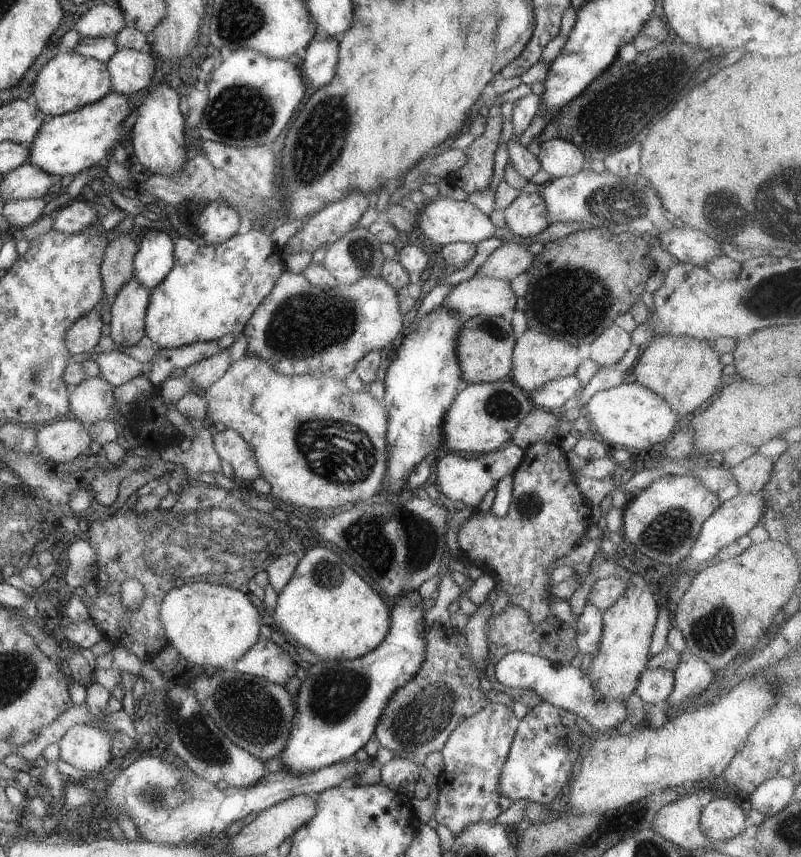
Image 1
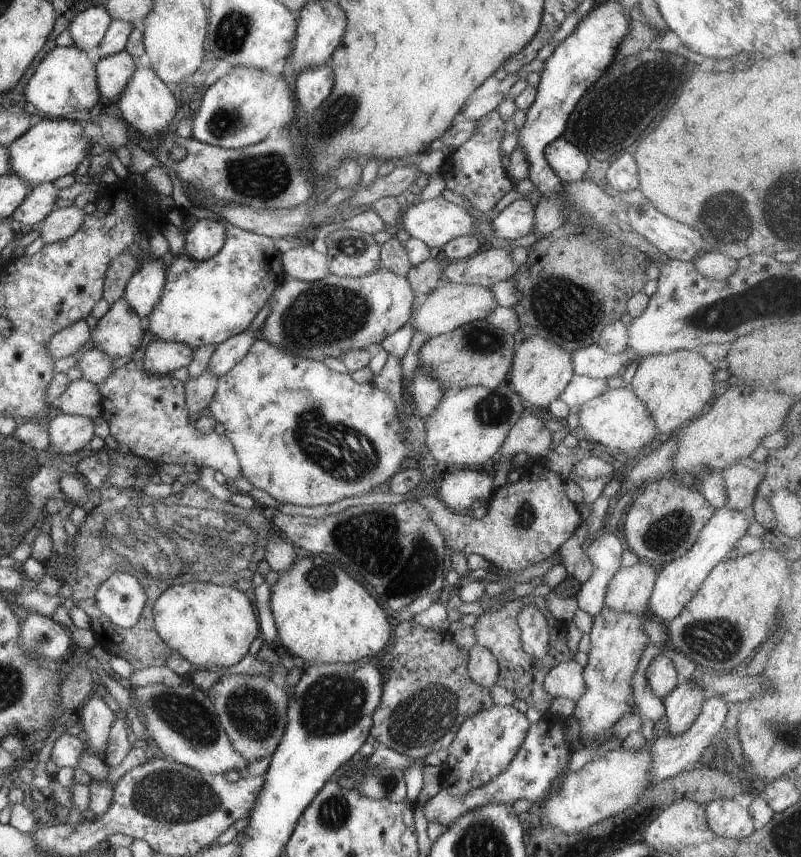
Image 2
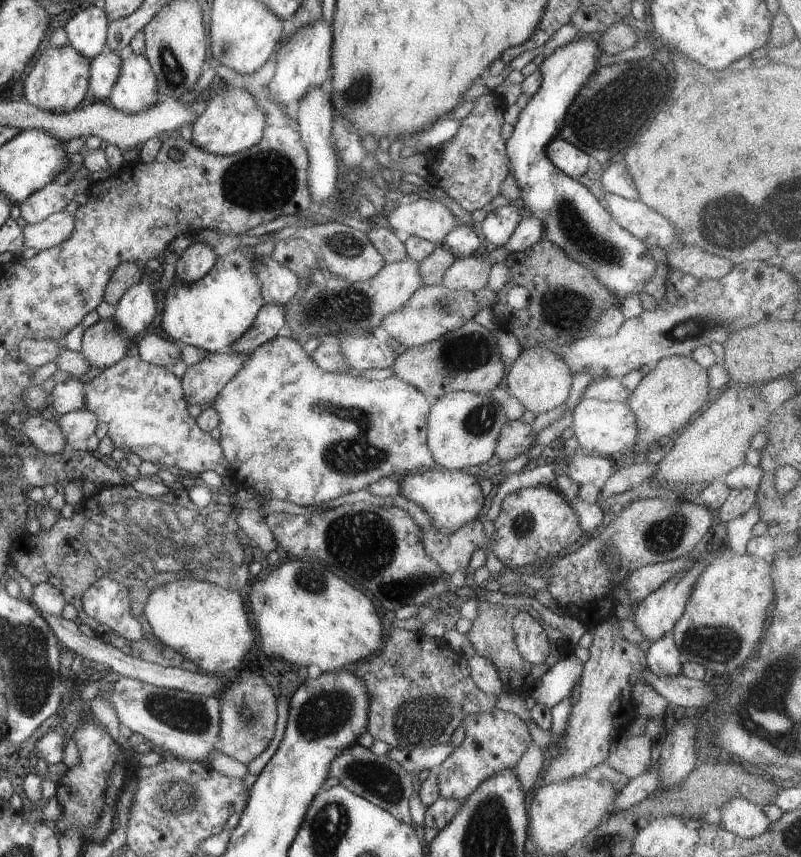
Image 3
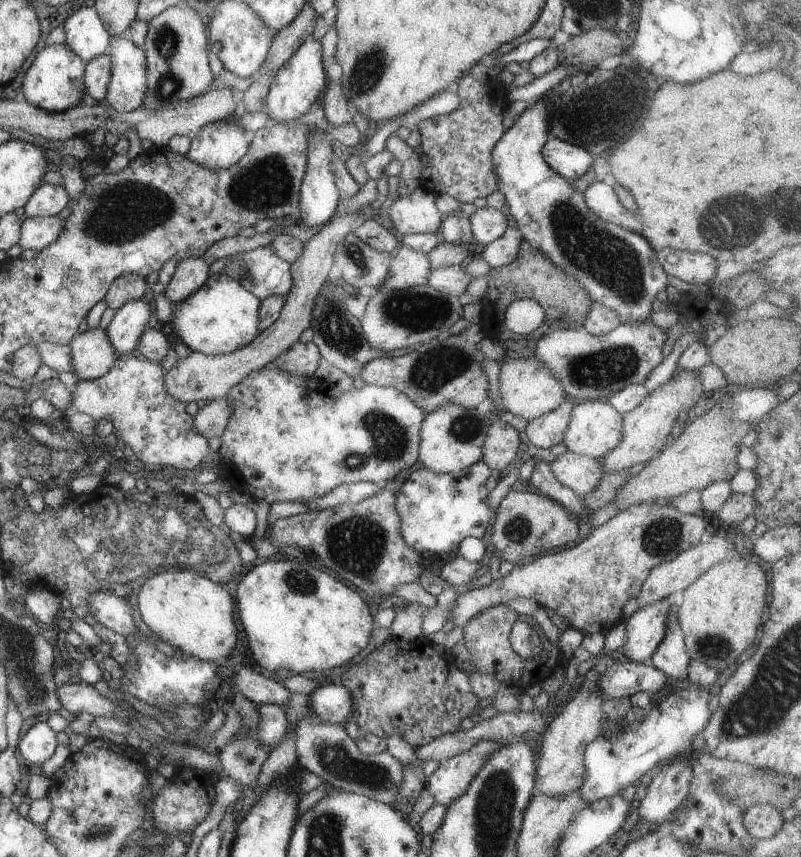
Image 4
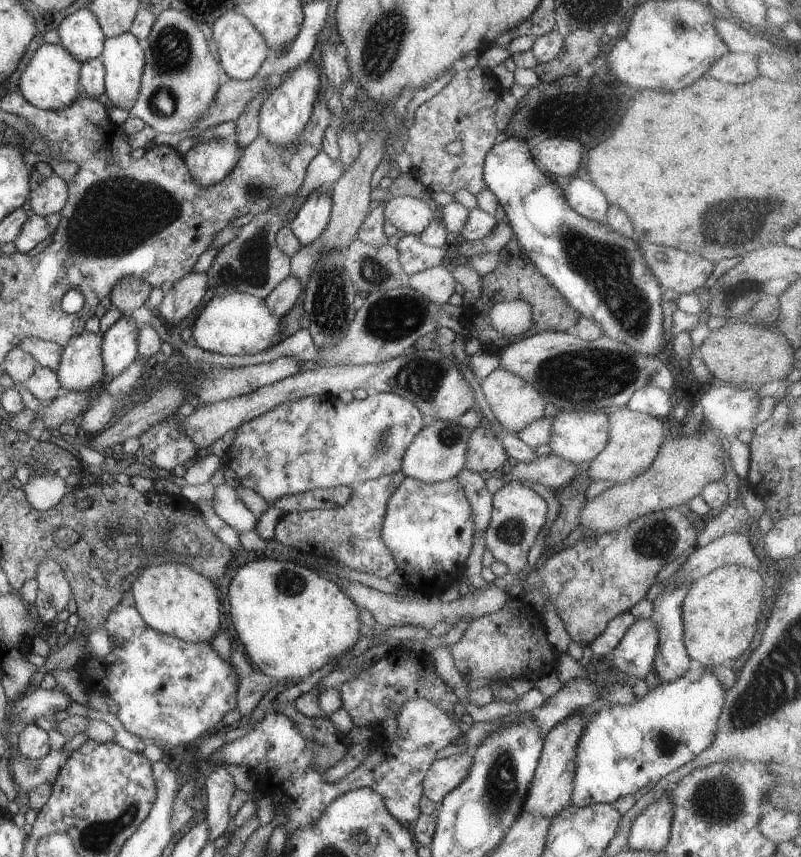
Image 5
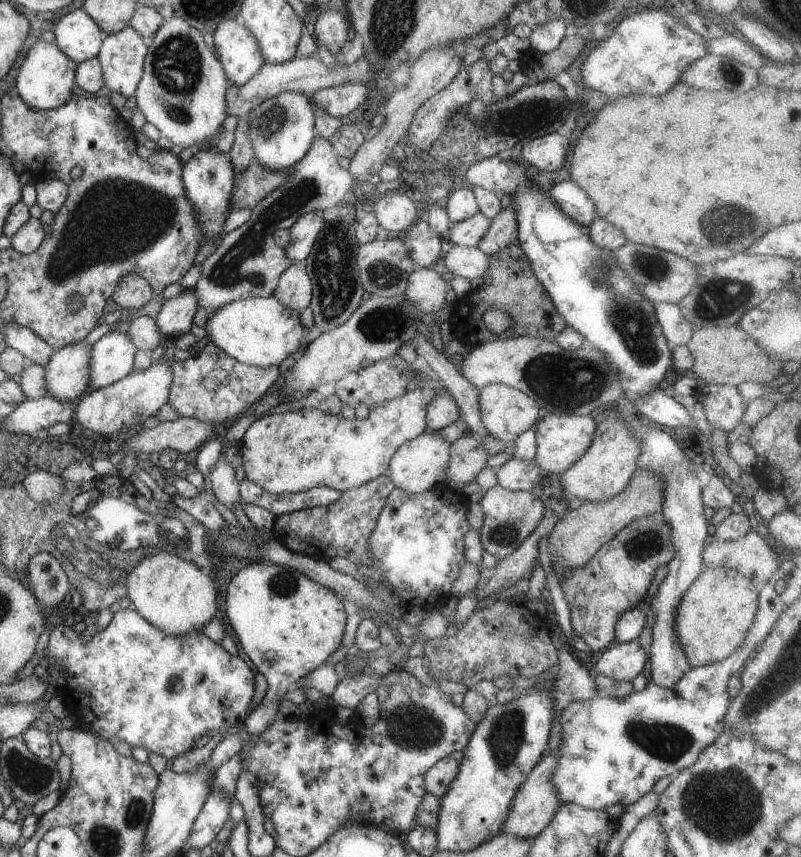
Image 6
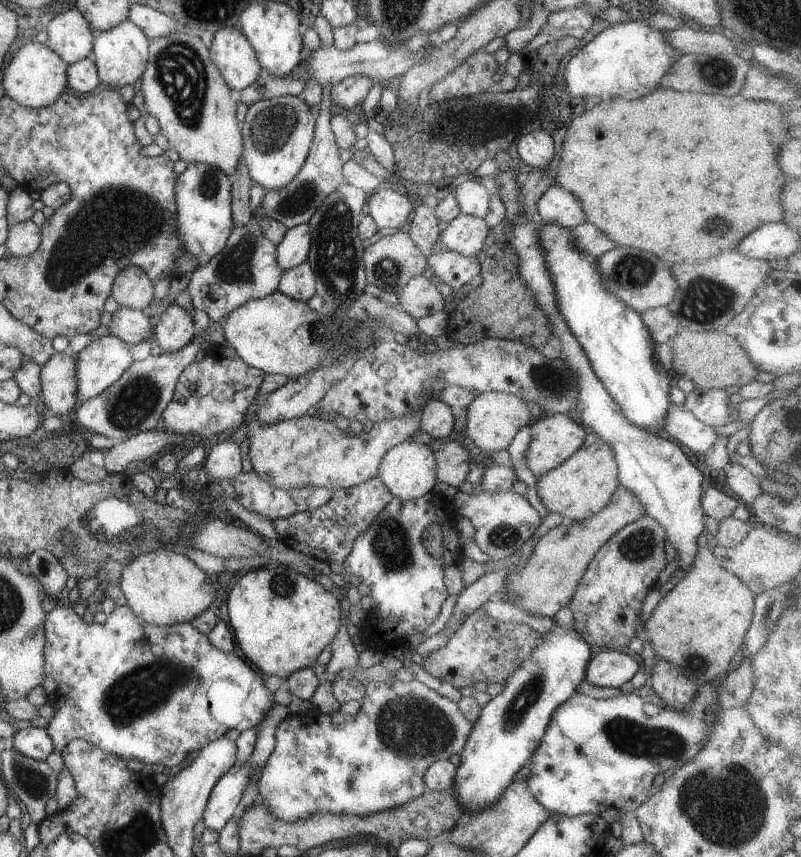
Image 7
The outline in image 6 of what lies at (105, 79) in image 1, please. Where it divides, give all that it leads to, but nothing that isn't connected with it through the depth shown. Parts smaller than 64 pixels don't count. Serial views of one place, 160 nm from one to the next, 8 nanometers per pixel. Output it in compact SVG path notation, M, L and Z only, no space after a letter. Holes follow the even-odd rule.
M36 42L32 48L27 49L23 62L13 77L14 82L10 85L18 90L18 94L30 107L57 109L66 104L73 95L76 67L77 64L63 53L55 42Z

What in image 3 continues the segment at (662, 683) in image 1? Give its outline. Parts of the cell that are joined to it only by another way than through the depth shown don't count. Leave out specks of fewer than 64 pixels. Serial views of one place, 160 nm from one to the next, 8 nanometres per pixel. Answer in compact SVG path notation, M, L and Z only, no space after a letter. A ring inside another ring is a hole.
M668 633L645 652L647 668L656 676L674 677L682 673L683 662L674 638Z

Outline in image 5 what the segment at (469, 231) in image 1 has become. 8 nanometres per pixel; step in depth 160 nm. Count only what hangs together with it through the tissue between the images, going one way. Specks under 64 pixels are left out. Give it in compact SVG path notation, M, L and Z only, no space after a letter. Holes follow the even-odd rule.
M399 194L382 209L385 218L396 226L400 235L419 235L437 218L431 202Z

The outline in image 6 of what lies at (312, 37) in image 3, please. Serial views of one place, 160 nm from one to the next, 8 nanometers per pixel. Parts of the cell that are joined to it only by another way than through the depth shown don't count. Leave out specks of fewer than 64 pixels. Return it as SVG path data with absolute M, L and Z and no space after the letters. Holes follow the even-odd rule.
M281 92L265 100L248 114L249 137L253 146L254 160L268 170L279 171L300 162L310 150L315 130L315 108L311 97L303 92Z

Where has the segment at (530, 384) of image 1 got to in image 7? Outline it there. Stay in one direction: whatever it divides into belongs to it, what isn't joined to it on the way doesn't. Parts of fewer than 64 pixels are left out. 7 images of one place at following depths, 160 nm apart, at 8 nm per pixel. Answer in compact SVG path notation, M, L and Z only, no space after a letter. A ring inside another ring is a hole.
M484 391L474 397L474 400L467 406L466 434L488 456L491 456L494 451L507 449L520 429L530 426L534 421L530 409L530 404L516 395L500 391Z

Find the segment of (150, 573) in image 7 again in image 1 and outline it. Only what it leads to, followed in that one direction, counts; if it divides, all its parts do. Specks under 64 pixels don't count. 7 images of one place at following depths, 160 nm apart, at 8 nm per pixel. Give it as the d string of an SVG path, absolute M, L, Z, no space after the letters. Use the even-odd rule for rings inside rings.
M194 582L170 590L159 609L167 643L174 647L188 665L206 670L233 671L238 660L258 643L264 620L262 611L250 601L245 589L219 583Z

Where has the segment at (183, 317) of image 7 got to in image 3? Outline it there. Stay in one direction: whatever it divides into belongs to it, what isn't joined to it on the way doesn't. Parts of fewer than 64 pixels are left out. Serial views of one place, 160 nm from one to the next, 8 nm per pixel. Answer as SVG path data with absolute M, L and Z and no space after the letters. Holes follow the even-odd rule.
M196 236L176 262L175 281L180 284L192 284L208 274L214 268L214 264L216 264L214 248L206 244L201 236Z

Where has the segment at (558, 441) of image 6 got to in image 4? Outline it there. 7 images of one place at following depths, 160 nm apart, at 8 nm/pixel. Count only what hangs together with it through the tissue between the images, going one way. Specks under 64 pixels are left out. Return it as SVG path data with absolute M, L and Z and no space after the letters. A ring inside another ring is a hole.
M587 400L576 403L570 413L570 422L564 433L564 443L568 451L588 455L602 460L603 456L614 450L623 437L623 414L620 414L607 400Z

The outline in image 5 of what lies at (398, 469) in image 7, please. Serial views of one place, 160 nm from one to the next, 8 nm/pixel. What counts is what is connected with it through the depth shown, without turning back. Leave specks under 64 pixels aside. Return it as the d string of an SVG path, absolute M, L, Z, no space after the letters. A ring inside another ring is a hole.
M433 419L415 436L404 453L401 471L406 477L420 479L425 483L435 483L456 477L465 468L468 439L471 430L458 421Z

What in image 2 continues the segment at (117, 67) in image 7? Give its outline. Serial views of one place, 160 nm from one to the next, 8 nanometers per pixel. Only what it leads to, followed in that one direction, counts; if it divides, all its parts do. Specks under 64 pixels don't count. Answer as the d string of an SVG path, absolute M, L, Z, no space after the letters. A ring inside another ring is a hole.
M137 67L130 78L130 82L126 84L124 92L120 94L118 100L118 106L122 112L122 118L127 122L130 128L143 134L148 143L157 137L164 128L168 129L168 126L172 124L174 116L176 116L176 110L178 110L178 102L174 98L171 90L173 87L166 85L158 76L153 72L151 68Z

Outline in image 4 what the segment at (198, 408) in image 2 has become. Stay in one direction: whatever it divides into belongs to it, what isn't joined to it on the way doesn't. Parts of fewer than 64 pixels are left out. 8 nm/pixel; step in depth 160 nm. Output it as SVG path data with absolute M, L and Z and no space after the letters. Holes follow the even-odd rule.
M336 212L334 215L335 216L325 224L325 227L322 228L320 232L303 243L304 250L302 254L291 264L293 285L290 292L285 296L284 306L280 311L278 320L276 320L274 324L271 324L265 331L259 332L256 338L246 343L246 346L230 351L229 353L223 355L207 355L192 351L186 358L178 358L177 364L168 371L164 377L165 387L170 396L177 398L184 404L194 401L200 405L205 402L224 398L229 394L234 385L237 385L239 382L243 381L243 378L246 378L247 374L263 366L270 365L299 340L300 336L302 336L302 332L311 326L312 309L314 308L315 300L320 294L322 286L324 286L326 282L329 282L334 275L334 255L337 244L344 240L348 233L352 233L350 223L357 217L356 213L346 213L341 216L340 213Z

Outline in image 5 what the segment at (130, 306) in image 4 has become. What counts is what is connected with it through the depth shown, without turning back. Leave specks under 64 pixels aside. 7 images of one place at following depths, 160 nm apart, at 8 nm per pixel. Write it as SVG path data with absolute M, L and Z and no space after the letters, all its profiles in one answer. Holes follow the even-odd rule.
M122 315L103 333L101 355L105 382L122 374L139 357L139 330L140 324Z

